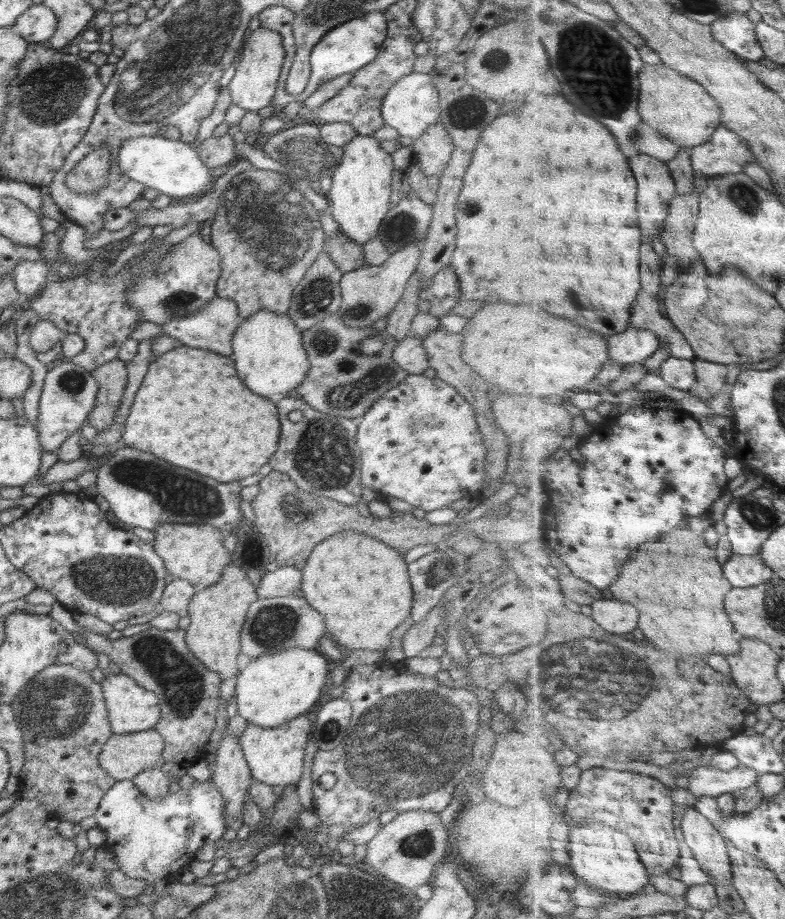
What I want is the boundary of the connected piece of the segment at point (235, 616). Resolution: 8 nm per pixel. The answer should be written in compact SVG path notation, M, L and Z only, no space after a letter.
M234 564L226 565L216 584L202 587L188 603L188 616L192 623L185 631L185 642L192 655L204 664L204 668L217 672L221 681L237 676L238 656L241 654L241 631L249 606L258 599L254 585L246 570Z

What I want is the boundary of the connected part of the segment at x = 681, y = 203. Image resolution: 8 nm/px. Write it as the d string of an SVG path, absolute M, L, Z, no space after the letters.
M701 192L688 196L676 196L667 220L666 230L661 234L670 255L680 258L680 274L700 258L696 250L695 230L701 215Z

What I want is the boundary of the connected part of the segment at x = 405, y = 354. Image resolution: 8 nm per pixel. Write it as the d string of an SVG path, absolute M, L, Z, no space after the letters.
M412 334L398 341L393 350L395 364L399 364L408 374L422 374L429 367L429 357L421 339Z

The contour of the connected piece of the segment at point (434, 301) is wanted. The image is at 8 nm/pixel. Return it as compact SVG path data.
M451 265L441 269L432 278L430 286L418 294L420 301L428 300L430 302L428 313L439 318L448 315L449 310L461 302L460 284L456 280L454 269Z

